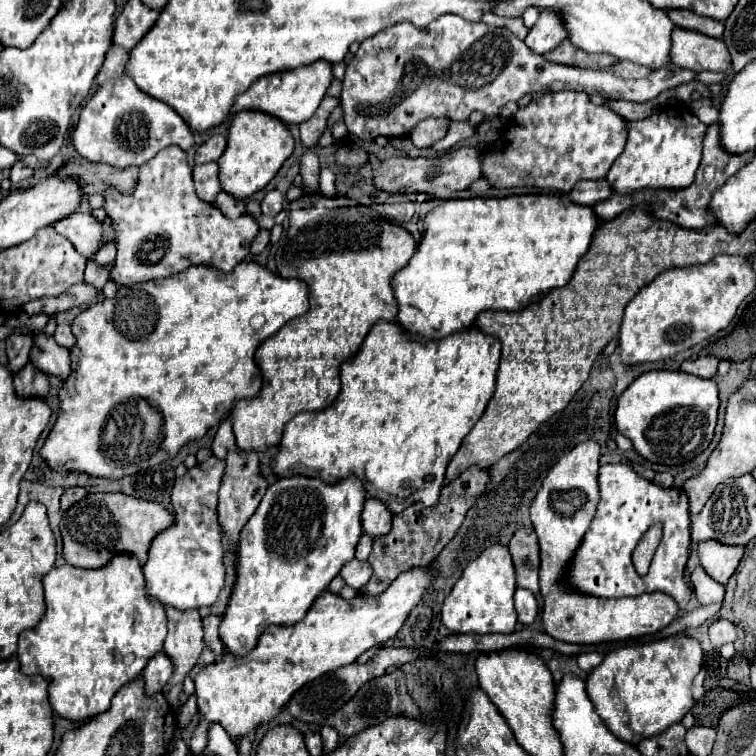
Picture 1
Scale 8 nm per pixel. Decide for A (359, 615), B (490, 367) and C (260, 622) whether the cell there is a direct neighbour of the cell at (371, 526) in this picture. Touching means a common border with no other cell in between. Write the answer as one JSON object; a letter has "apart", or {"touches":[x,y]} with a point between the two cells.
{"A":"apart","B":{"touches":[382,502]},"C":{"touches":[360,515]}}

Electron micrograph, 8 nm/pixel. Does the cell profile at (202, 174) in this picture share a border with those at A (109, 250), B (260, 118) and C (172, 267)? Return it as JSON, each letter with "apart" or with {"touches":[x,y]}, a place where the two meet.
{"A":"apart","B":{"touches":[218,175]},"C":{"touches":[195,190]}}

